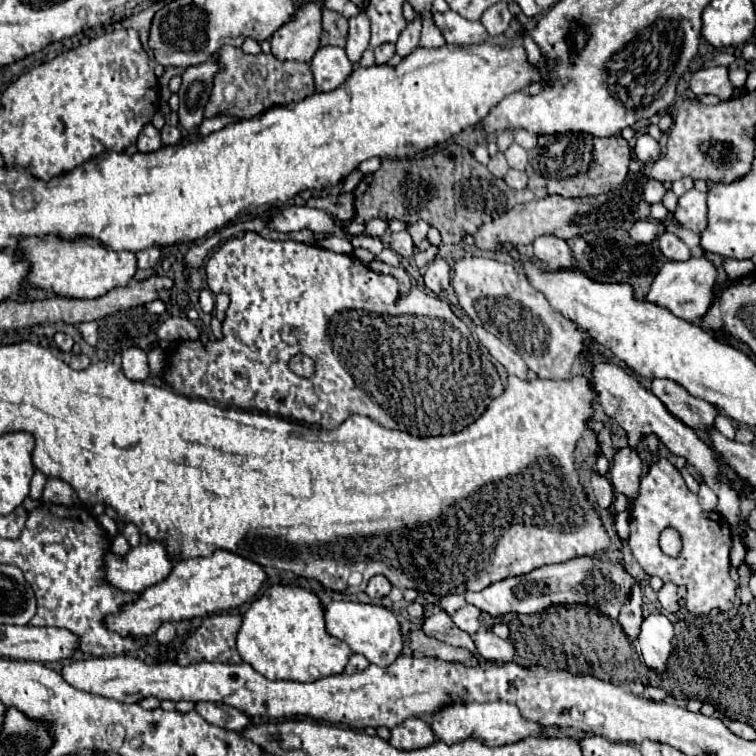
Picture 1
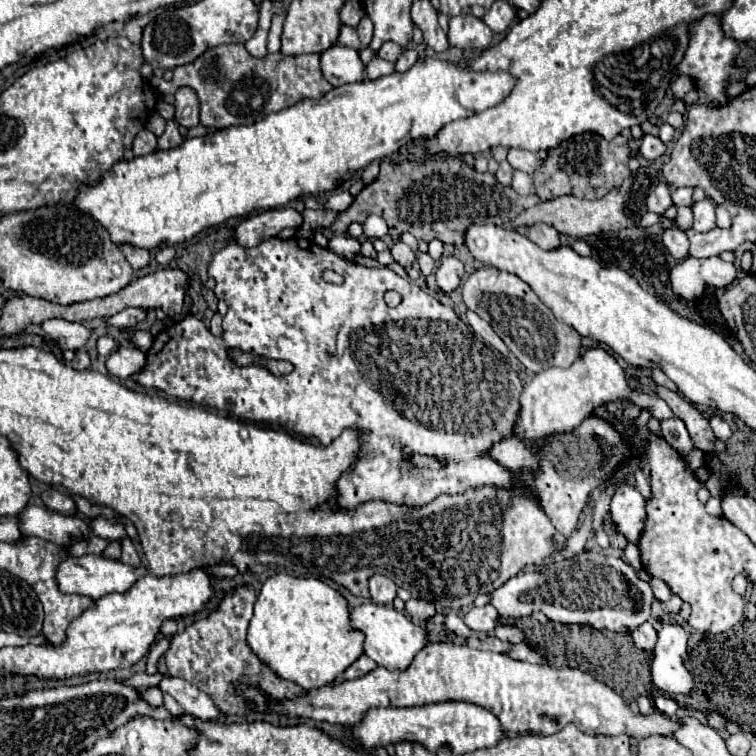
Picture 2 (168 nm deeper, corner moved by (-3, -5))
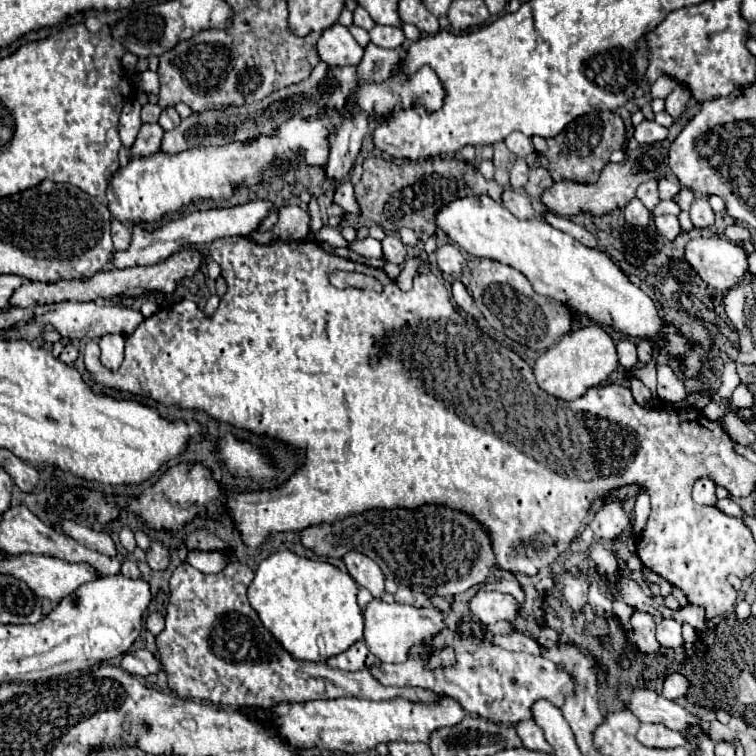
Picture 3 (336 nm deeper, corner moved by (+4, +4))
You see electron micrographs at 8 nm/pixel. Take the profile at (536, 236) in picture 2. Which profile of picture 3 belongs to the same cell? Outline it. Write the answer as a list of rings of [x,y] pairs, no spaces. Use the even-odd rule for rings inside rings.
[[[507,187],[507,189],[503,191],[501,201],[503,201],[505,209],[509,209],[509,211],[511,211],[513,215],[517,215],[519,219],[531,219],[531,217],[535,217],[535,211],[533,211],[533,207],[531,207],[529,197],[523,195],[523,193],[519,193],[519,191],[515,191],[515,189],[511,189],[511,187]]]

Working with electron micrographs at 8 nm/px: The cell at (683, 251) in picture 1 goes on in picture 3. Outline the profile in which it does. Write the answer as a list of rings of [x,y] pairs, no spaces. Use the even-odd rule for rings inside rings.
[[[657,215],[657,217],[653,217],[653,221],[655,221],[657,231],[669,241],[673,241],[681,233],[681,227],[679,227],[679,221],[675,215]]]

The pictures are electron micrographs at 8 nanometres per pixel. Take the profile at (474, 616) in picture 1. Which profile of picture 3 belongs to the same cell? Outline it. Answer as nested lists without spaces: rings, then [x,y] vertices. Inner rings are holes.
[[[479,591],[471,601],[471,615],[481,623],[497,623],[497,621],[511,621],[519,615],[521,603],[507,593],[499,591]]]

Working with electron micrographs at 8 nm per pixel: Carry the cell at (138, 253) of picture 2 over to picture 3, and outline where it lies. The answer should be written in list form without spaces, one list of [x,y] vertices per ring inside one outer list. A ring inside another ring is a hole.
[[[117,219],[111,221],[111,237],[113,237],[113,247],[117,251],[125,251],[125,247],[129,247],[129,227]]]

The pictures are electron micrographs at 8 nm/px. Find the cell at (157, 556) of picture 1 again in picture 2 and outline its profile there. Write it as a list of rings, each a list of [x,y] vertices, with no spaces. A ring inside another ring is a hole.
[[[86,554],[86,556],[80,556],[80,558],[68,558],[64,560],[64,564],[60,564],[60,572],[58,572],[58,584],[60,584],[60,590],[66,592],[66,594],[82,594],[82,596],[90,596],[94,600],[102,598],[104,594],[122,594],[122,592],[128,592],[136,580],[140,580],[142,576],[148,576],[148,568],[144,566],[130,566],[130,564],[124,564],[120,560],[112,560],[112,558],[106,558],[102,554]]]

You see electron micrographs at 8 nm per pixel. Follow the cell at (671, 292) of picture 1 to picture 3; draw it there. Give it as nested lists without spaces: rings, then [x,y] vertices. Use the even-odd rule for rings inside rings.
[[[721,237],[691,239],[685,249],[685,259],[709,286],[729,291],[749,275],[747,253]]]

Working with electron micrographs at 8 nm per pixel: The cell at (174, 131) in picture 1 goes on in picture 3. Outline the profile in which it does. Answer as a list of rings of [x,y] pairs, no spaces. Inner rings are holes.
[[[143,123],[133,147],[131,147],[131,157],[151,157],[153,153],[159,151],[163,137],[163,129],[157,123]]]

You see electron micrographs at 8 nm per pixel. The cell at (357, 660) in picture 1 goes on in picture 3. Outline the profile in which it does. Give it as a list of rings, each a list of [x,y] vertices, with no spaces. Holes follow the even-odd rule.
[[[357,641],[347,651],[329,657],[325,663],[329,663],[329,667],[337,667],[341,671],[359,671],[359,669],[371,667],[373,661],[375,661],[375,655],[365,647],[363,641]]]

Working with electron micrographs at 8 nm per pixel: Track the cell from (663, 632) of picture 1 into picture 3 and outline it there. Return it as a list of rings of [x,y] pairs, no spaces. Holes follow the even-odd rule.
[[[661,619],[657,623],[657,641],[663,645],[663,649],[669,647],[681,647],[683,637],[681,637],[681,625],[673,619]]]

